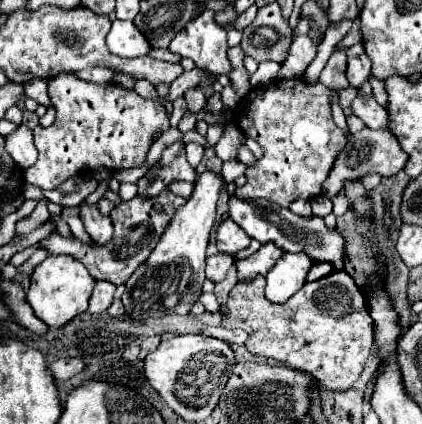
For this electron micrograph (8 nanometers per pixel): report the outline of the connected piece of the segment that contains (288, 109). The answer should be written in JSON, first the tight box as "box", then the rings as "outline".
{"box":[232,79,346,207],"outline":[[[276,79],[266,87],[252,89],[240,103],[236,105],[232,113],[234,121],[238,121],[240,129],[246,133],[246,137],[252,137],[264,151],[262,159],[254,167],[248,167],[246,179],[248,183],[240,189],[236,189],[238,197],[242,199],[268,199],[272,203],[278,203],[282,207],[288,207],[296,199],[312,199],[322,193],[322,183],[328,177],[332,163],[338,155],[338,151],[346,145],[346,135],[342,129],[336,127],[330,115],[330,89],[326,89],[322,83],[306,83],[304,79],[290,79],[282,81]]]}

